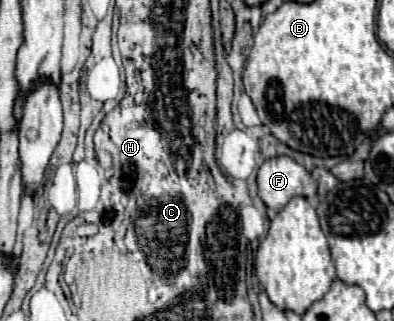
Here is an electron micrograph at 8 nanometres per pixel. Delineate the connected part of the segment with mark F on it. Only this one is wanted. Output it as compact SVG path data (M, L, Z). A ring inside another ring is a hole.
M288 156L270 158L258 170L258 196L274 212L280 212L296 196L312 200L316 188L316 180Z

